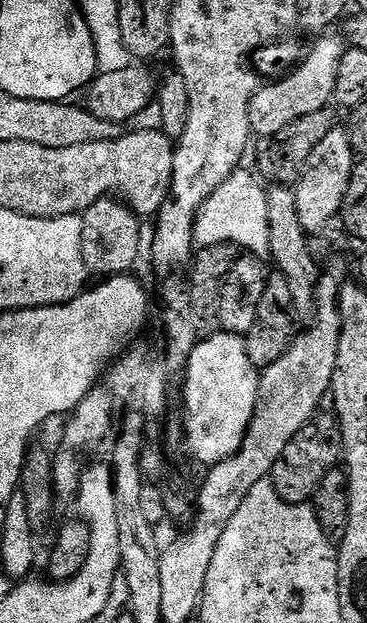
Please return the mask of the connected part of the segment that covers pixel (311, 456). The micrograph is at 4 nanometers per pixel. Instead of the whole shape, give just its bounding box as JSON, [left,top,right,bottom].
[271,413,342,503]

